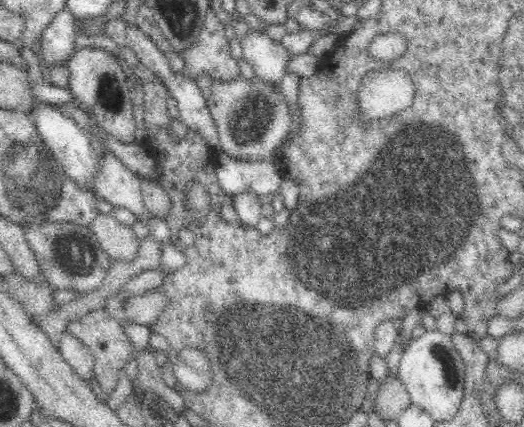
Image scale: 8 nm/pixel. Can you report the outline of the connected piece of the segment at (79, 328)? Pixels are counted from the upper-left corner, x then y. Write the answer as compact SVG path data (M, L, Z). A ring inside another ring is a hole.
M99 308L88 311L81 317L67 320L64 331L77 336L89 347L94 355L94 376L107 394L113 393L117 387L118 373L123 369L126 361L135 355L121 324L105 308Z

